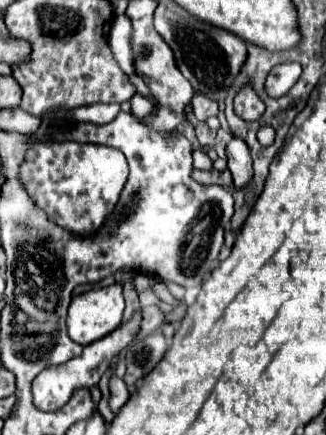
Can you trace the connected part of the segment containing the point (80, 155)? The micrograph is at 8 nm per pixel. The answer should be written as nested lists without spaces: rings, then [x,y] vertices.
[[[76,141],[34,143],[18,169],[18,181],[52,223],[74,235],[88,237],[114,213],[128,181],[128,163],[120,149],[108,145]]]

